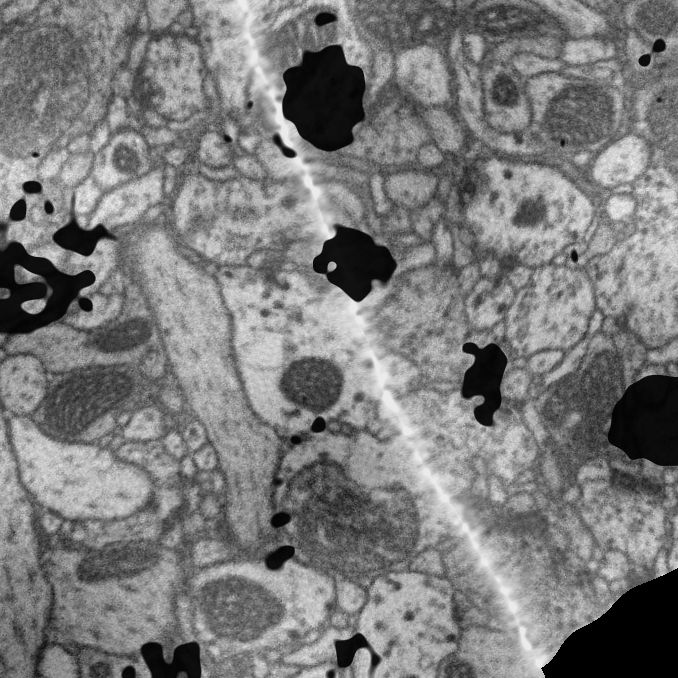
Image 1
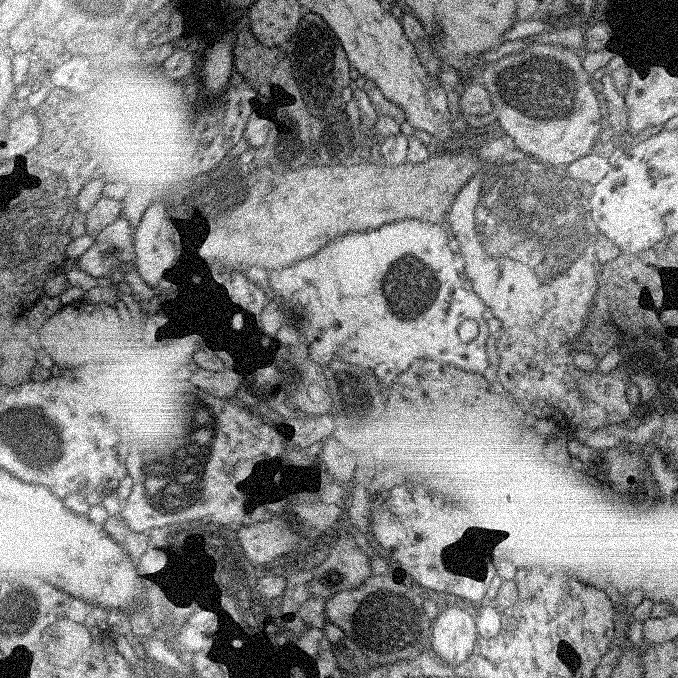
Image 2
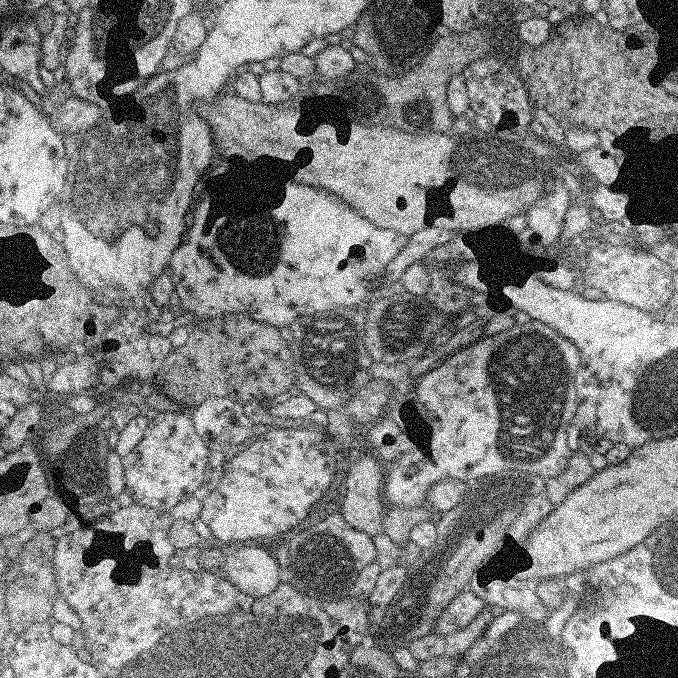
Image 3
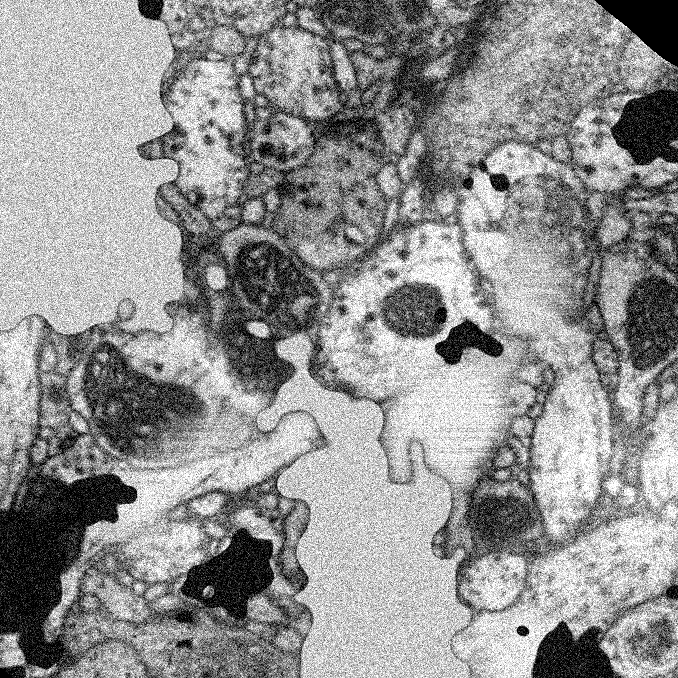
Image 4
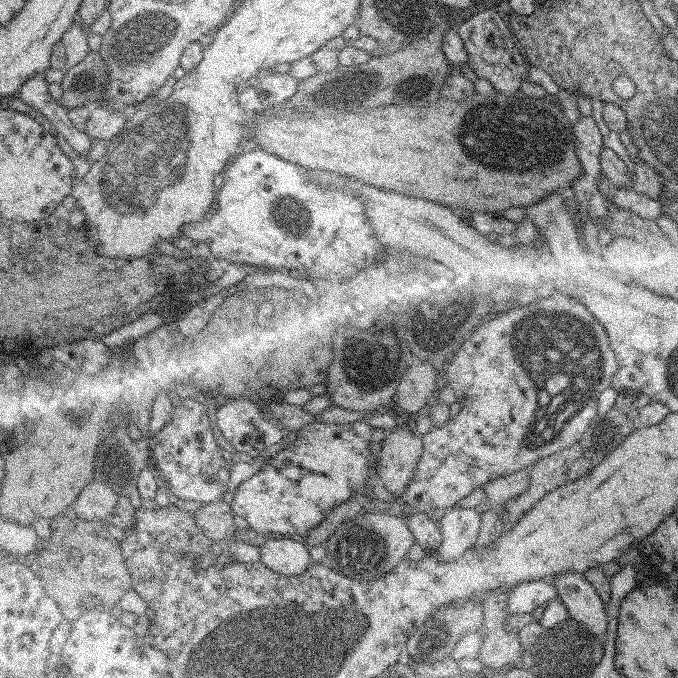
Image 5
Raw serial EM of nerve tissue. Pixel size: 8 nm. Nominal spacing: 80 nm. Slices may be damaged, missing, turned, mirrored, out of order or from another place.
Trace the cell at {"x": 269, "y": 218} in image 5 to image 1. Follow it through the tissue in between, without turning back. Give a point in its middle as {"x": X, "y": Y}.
{"x": 308, "y": 346}

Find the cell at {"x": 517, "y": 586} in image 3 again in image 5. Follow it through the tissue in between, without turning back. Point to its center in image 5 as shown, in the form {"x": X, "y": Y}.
{"x": 579, "y": 598}

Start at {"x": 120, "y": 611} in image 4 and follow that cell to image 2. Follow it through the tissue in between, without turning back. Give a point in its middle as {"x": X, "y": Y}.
{"x": 17, "y": 358}

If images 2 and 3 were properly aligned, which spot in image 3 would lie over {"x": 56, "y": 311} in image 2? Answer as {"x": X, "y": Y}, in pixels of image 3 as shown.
{"x": 655, "y": 255}

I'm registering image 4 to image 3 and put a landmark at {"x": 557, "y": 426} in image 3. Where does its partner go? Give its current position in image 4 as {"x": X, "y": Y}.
{"x": 94, "y": 417}

